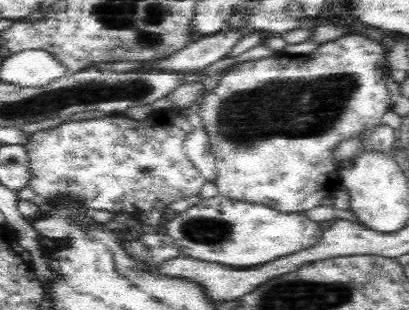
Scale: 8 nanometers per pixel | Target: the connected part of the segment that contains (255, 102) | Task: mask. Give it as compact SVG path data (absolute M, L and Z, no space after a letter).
M352 32L351 34L341 35L335 40L322 43L312 53L306 55L281 53L272 57L237 63L227 68L216 87L202 98L201 110L198 114L204 131L208 134L212 154L216 156L217 176L214 182L219 189L219 194L238 202L259 203L262 206L278 210L280 213L296 214L298 211L318 207L324 197L334 197L334 191L344 189L338 172L340 165L332 162L332 151L342 141L350 139L350 137L356 137L367 129L378 127L384 113L388 111L390 91L386 87L386 74L382 74L384 71L388 73L391 70L386 64L386 55L388 55L386 51L388 51L388 48L384 44L380 44L378 40Z

